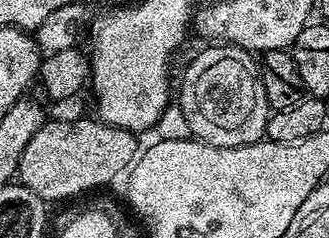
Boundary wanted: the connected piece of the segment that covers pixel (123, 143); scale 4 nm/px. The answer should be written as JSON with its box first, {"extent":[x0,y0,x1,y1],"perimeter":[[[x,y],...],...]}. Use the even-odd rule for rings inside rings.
{"extent":[18,117,140,202],"perimeter":[[[83,117],[80,121],[44,120],[43,126],[29,139],[25,151],[21,151],[18,184],[33,191],[44,202],[67,201],[79,197],[90,189],[107,185],[119,172],[130,170],[140,152],[140,138],[121,127]]]}

